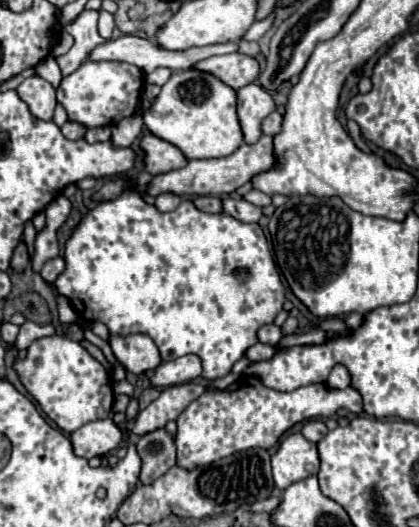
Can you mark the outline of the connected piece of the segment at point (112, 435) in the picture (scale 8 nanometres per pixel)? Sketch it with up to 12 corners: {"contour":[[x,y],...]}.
{"contour":[[112,417],[70,435],[80,457],[104,457],[120,445],[122,431]]}

